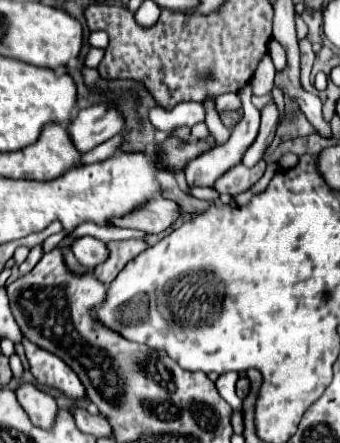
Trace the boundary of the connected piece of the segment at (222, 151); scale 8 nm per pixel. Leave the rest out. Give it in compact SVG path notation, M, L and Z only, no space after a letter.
M246 83L238 91L238 97L242 99L242 109L244 109L244 115L242 115L240 123L236 123L236 129L232 129L230 139L224 145L218 145L216 149L210 149L208 153L204 153L204 157L196 157L196 161L192 161L192 165L188 165L188 169L186 169L186 181L188 181L190 187L212 187L218 177L222 177L226 171L230 171L232 167L236 167L242 161L242 155L252 145L252 141L256 139L258 125L260 125L260 111L250 103L252 85Z

